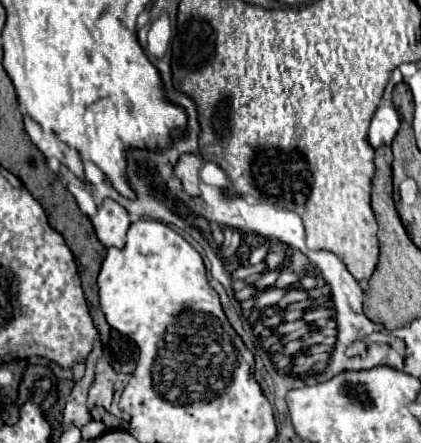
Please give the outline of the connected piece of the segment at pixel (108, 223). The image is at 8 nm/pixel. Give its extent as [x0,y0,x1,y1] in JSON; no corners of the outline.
[91,198,131,248]

